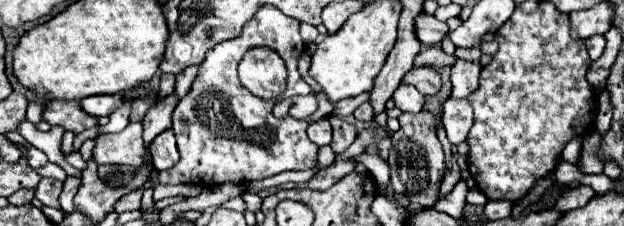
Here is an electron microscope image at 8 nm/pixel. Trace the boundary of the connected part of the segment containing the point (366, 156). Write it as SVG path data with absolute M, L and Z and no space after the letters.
M364 152L354 158L356 163L362 163L366 169L373 174L374 179L383 186L390 182L390 166L383 161L377 154Z

